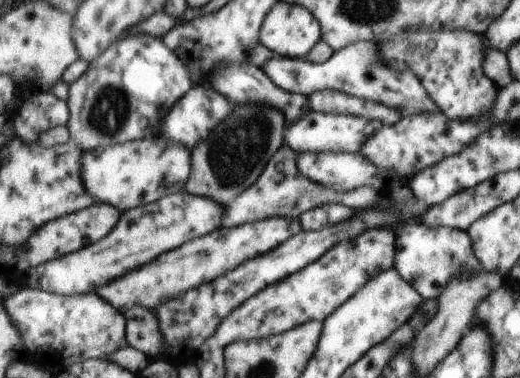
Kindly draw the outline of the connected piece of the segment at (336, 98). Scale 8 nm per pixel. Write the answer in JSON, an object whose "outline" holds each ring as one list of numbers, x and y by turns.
{"outline":[[322,90,307,96,310,110,323,114,340,114,376,120,383,125,392,125,402,115,378,102,355,98,334,90]]}

